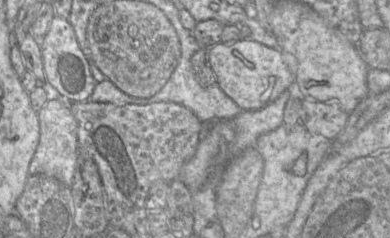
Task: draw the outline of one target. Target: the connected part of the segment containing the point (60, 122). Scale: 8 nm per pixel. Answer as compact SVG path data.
M47 84L48 100L37 112L40 126L40 139L29 164L29 175L44 174L56 178L70 187L73 183L78 156L77 121L71 112L69 101L60 97L53 87Z

